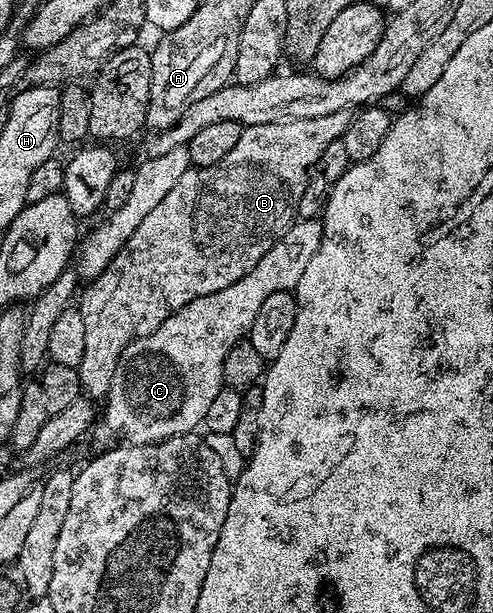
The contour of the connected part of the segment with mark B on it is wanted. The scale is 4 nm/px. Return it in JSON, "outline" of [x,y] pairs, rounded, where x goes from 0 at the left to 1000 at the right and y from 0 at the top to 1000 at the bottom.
{"outline":[[[704,179],[653,186],[649,192],[574,196],[495,209],[483,232],[475,232],[475,245],[460,248],[442,266],[416,274],[383,272],[381,281],[361,290],[353,310],[280,362],[280,375],[264,382],[219,437],[207,440],[203,450],[185,452],[181,463],[187,465],[160,478],[158,506],[174,532],[174,564],[166,569],[158,605],[162,631],[181,648],[217,648],[227,599],[264,558],[312,545],[345,512],[369,506],[369,499],[394,493],[394,486],[458,473],[458,467],[515,440],[531,414],[540,414],[602,357],[600,338],[625,307],[625,281],[629,287],[661,238],[696,223],[714,192],[716,184]]]}

